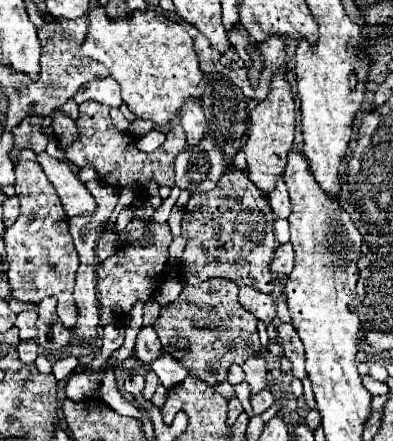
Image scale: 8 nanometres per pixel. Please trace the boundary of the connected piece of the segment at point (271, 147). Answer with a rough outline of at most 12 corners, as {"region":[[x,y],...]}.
{"region":[[284,74],[250,116],[248,178],[268,196],[294,142]]}

